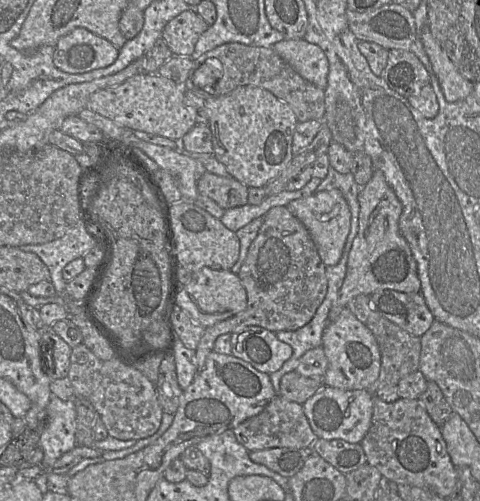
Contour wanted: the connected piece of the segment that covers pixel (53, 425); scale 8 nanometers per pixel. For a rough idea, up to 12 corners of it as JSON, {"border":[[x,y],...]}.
{"border":[[51,393],[37,445],[43,468],[77,446],[75,400]]}

